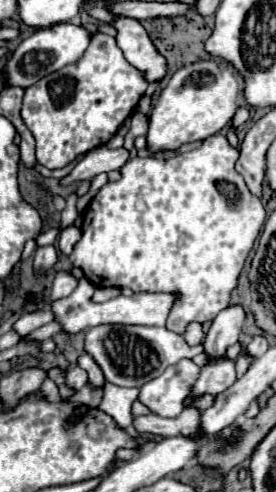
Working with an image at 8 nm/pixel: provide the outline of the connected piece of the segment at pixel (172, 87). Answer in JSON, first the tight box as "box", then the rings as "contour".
{"box":[147,59,241,151],"contour":[[[203,59],[181,67],[161,91],[149,119],[147,131],[147,147],[151,151],[161,149],[177,149],[183,143],[203,141],[227,125],[235,117],[239,109],[239,95],[241,83],[231,67],[223,65],[221,61]]]}

